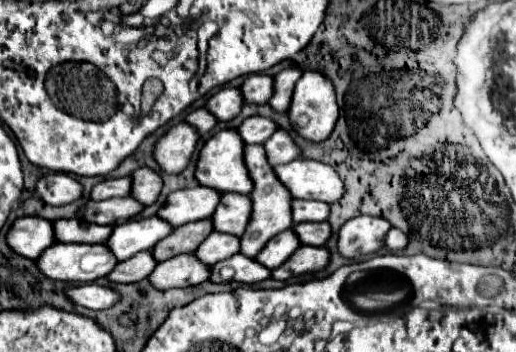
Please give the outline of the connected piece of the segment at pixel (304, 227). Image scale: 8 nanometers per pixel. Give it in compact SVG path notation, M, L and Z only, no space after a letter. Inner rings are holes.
M328 222L292 224L292 230L298 236L300 244L308 244L308 246L324 246L324 242L330 238L330 224Z

